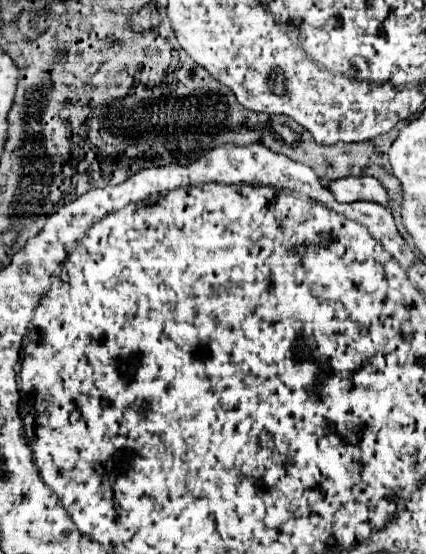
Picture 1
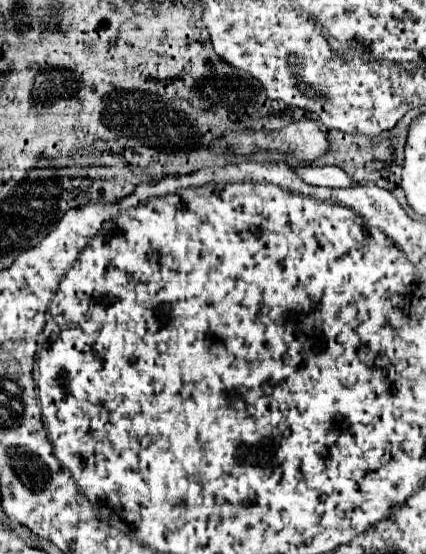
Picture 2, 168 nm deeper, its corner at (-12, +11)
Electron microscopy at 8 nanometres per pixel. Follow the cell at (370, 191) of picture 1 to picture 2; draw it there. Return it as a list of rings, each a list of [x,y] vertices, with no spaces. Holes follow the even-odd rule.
[[[300,165],[296,167],[296,173],[300,173],[300,179],[308,185],[316,187],[354,187],[356,183],[340,169],[340,167],[314,167],[314,165]]]

